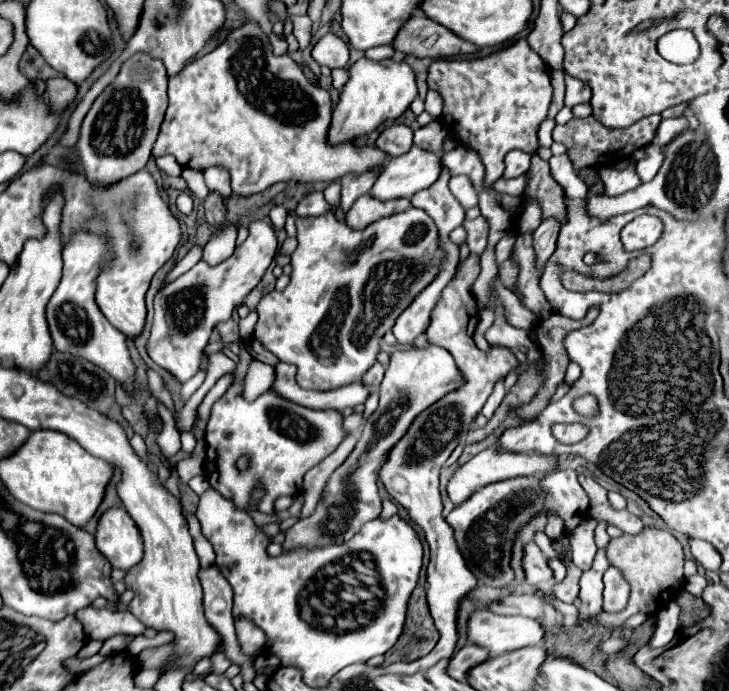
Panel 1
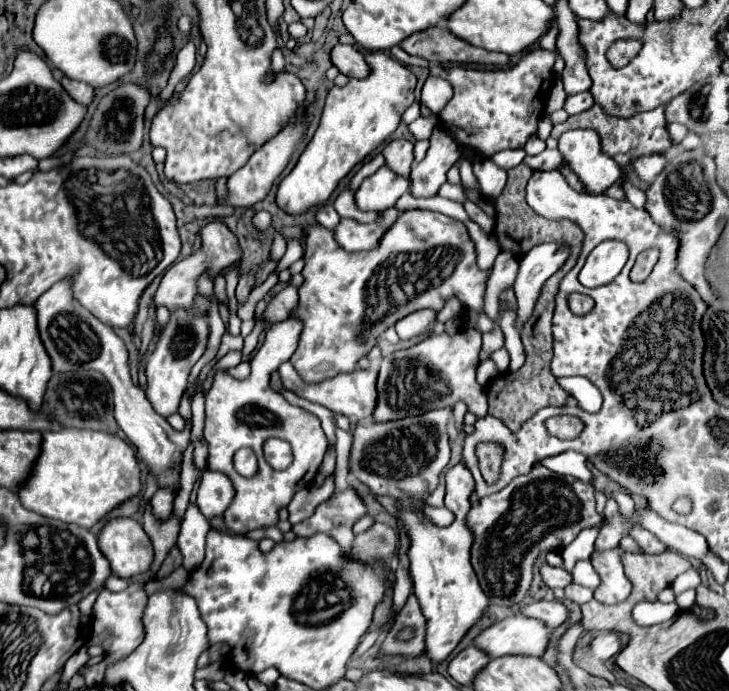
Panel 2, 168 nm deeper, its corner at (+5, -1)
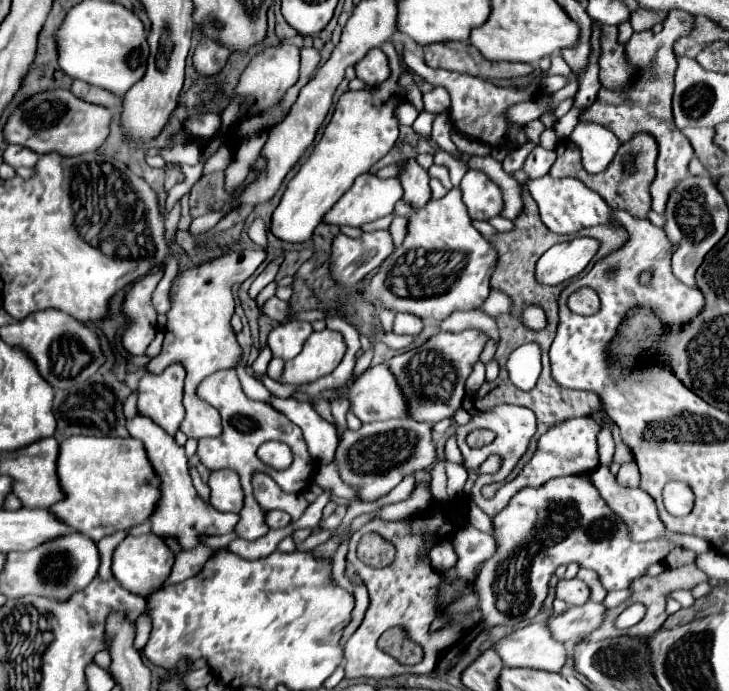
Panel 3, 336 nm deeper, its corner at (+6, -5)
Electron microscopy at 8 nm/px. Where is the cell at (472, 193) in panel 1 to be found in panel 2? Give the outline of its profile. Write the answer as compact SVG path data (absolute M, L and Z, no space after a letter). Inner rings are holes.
M445 183L439 191L437 191L439 197L445 197L445 199L453 199L453 201L467 201L465 199L465 193L461 191L461 185L451 185L451 183Z

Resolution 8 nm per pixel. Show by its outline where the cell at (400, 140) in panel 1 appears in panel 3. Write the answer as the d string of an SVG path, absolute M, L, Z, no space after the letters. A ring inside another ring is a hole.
M406 159L400 169L400 183L404 189L404 201L410 203L414 209L424 207L430 201L430 187L428 187L428 173L416 163L416 159Z

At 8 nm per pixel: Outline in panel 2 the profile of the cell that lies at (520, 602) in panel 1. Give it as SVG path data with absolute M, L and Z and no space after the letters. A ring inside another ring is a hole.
M537 601L537 603L529 603L521 609L523 615L533 617L543 621L549 627L559 627L569 619L569 609L561 603L561 601Z

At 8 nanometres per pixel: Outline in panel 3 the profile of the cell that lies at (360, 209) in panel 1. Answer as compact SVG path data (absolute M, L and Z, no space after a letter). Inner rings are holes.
M390 231L362 233L356 239L340 233L332 241L334 279L346 287L352 287L364 275L374 271L392 251L394 241Z

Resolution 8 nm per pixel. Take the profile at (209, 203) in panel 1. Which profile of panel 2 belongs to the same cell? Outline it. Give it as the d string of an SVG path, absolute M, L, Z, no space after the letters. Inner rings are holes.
M209 223L201 229L201 249L191 253L189 257L185 257L183 261L177 261L169 267L169 271L163 275L155 295L153 295L153 303L157 307L167 307L169 311L173 309L191 309L193 301L197 297L197 279L207 273L209 279L213 281L217 275L225 273L227 269L235 267L241 263L241 247L237 243L237 237L227 229L227 225L223 223Z

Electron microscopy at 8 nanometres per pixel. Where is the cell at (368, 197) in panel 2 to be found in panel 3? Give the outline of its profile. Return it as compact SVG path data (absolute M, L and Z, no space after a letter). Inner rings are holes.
M364 173L360 175L354 185L340 197L340 201L328 211L328 215L324 217L326 223L330 225L350 225L350 227L360 227L364 223L376 221L380 217L386 217L392 213L396 201L400 201L404 195L402 185L398 179L378 179L376 175Z

